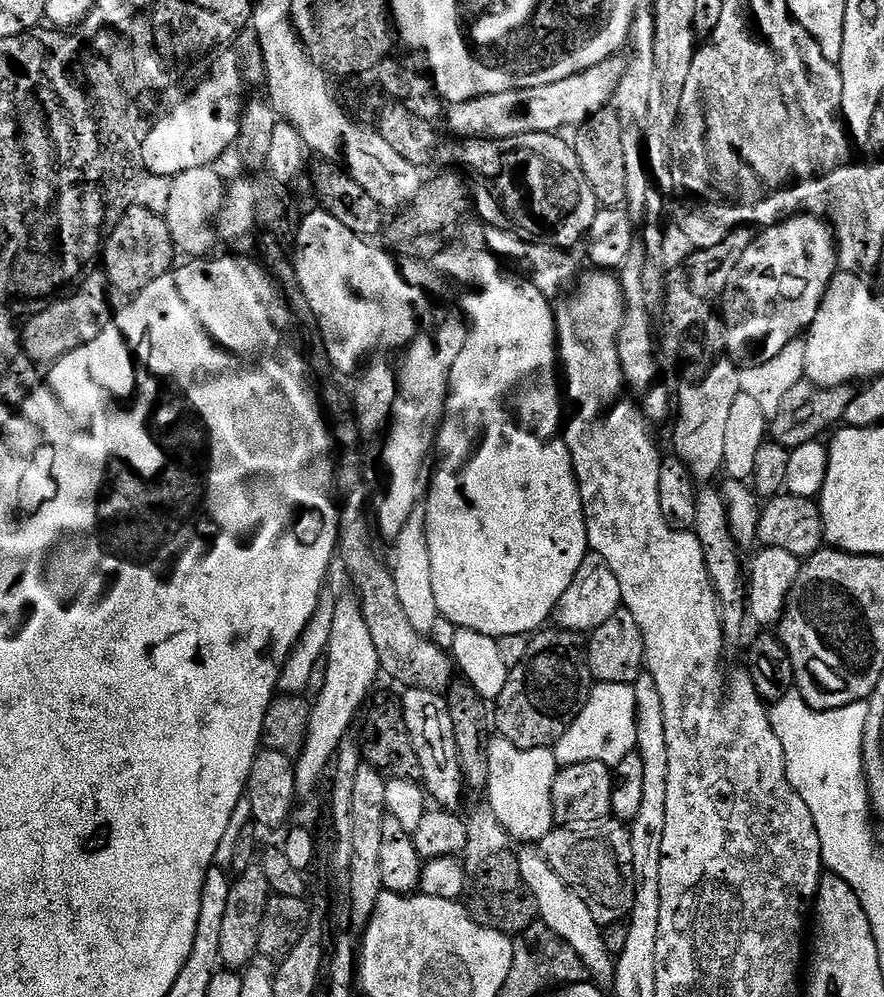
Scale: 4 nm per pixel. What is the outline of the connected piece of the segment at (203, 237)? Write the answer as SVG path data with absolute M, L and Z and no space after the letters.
M212 166L207 172L186 170L177 174L171 181L167 212L164 217L170 230L170 238L183 255L185 252L185 257L208 258L217 251L215 248L218 232L214 225L224 206L226 191L226 180L223 180L217 172Z

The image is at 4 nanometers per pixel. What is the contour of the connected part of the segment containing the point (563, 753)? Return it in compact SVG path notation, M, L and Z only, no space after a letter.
M597 683L577 714L575 722L554 745L556 763L560 766L581 764L591 760L615 765L618 756L636 747L636 690L630 684Z

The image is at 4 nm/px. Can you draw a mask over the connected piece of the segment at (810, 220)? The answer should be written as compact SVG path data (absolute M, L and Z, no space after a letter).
M790 216L761 232L734 266L722 297L726 351L744 366L770 362L811 326L838 271L836 241L821 217Z

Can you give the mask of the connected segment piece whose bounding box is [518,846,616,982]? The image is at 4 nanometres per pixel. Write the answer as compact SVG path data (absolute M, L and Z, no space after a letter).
M535 847L521 848L524 849L519 849L518 855L522 878L534 898L539 919L557 938L564 941L593 981L611 981L616 975L616 966L613 956L606 950L602 925L594 918L594 914L590 914L586 902L572 895L572 889L564 885L558 874L554 874L552 867Z

